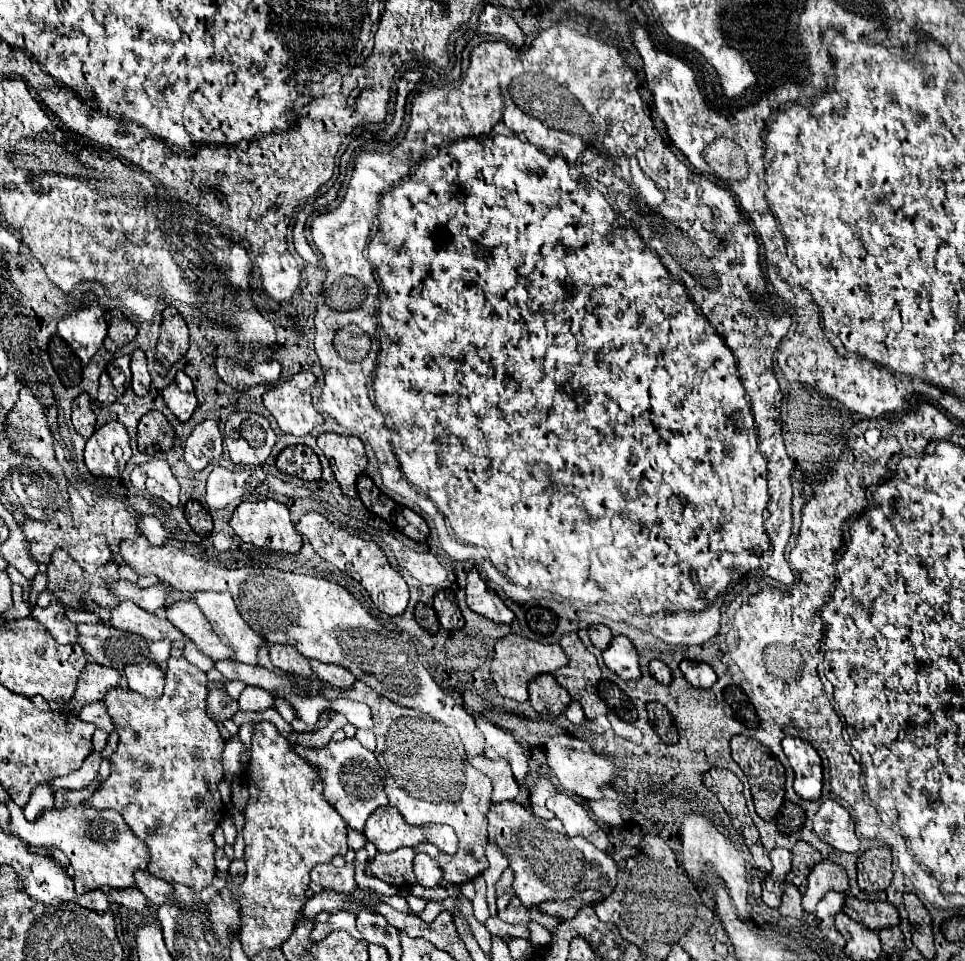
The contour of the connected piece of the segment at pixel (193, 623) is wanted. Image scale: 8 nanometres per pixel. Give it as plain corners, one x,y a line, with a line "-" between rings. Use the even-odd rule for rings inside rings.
194,601
172,603
162,611
162,617
172,621
174,627
178,627
190,641
194,641
194,645
210,659
230,661
234,657
234,651
220,641
220,637
212,631
212,625
208,623
208,619
204,619
204,613
200,611
200,607
196,607

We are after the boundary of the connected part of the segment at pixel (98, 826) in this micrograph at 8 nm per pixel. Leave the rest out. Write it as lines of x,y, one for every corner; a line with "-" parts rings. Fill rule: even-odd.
16,803
6,805
10,809
10,829
28,845
44,845
60,849
74,869
74,889
84,895
86,891
110,887
130,889
134,887
134,873
148,869
148,849
142,839
136,839
128,823
112,809
94,809
84,803
68,805
64,809
48,809
36,821
26,821
22,809

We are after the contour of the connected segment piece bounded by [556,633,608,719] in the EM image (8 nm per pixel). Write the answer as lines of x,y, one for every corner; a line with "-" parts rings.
566,633
560,641
564,653
568,655
568,665
556,671
558,683
578,701
588,719
596,719
598,715
606,715
608,707
598,695
600,667
596,657
584,647
576,633

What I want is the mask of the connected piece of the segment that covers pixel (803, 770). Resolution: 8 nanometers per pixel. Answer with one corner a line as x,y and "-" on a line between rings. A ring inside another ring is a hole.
796,737
782,739
782,749
794,769
794,791
808,801
818,801
822,791
822,761
816,749

